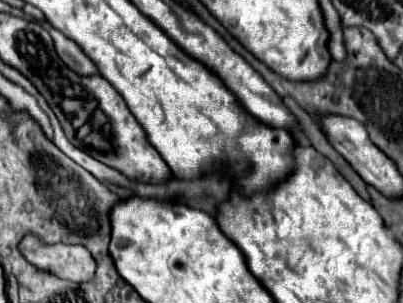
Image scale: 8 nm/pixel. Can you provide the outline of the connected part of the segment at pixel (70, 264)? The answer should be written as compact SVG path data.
M27 234L19 244L19 252L39 270L71 282L87 282L95 274L95 260L81 244L43 244L37 236Z

